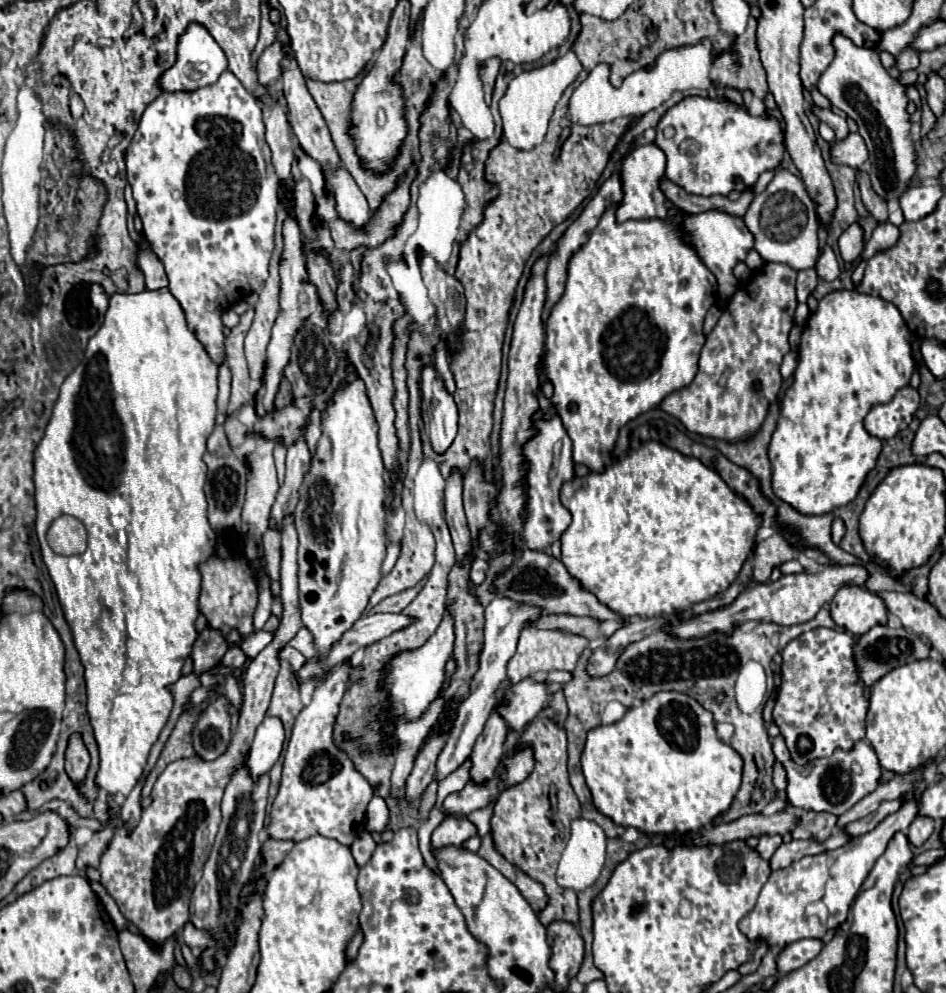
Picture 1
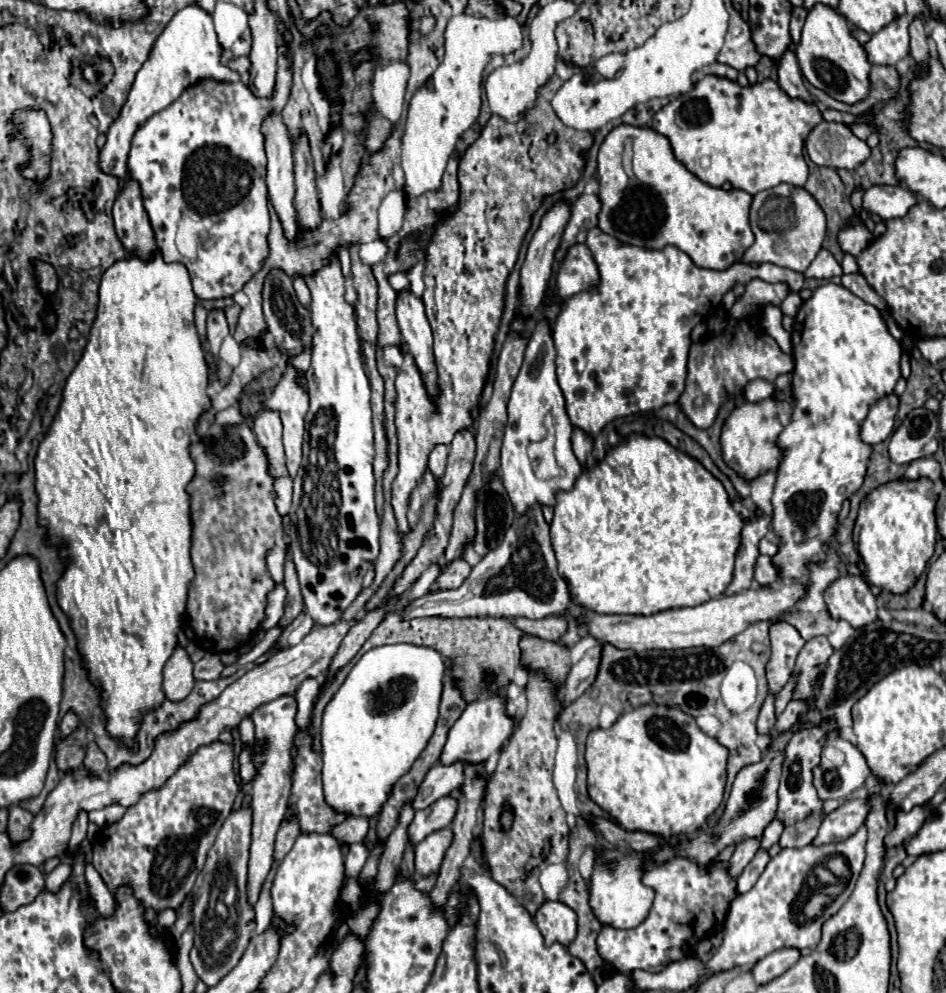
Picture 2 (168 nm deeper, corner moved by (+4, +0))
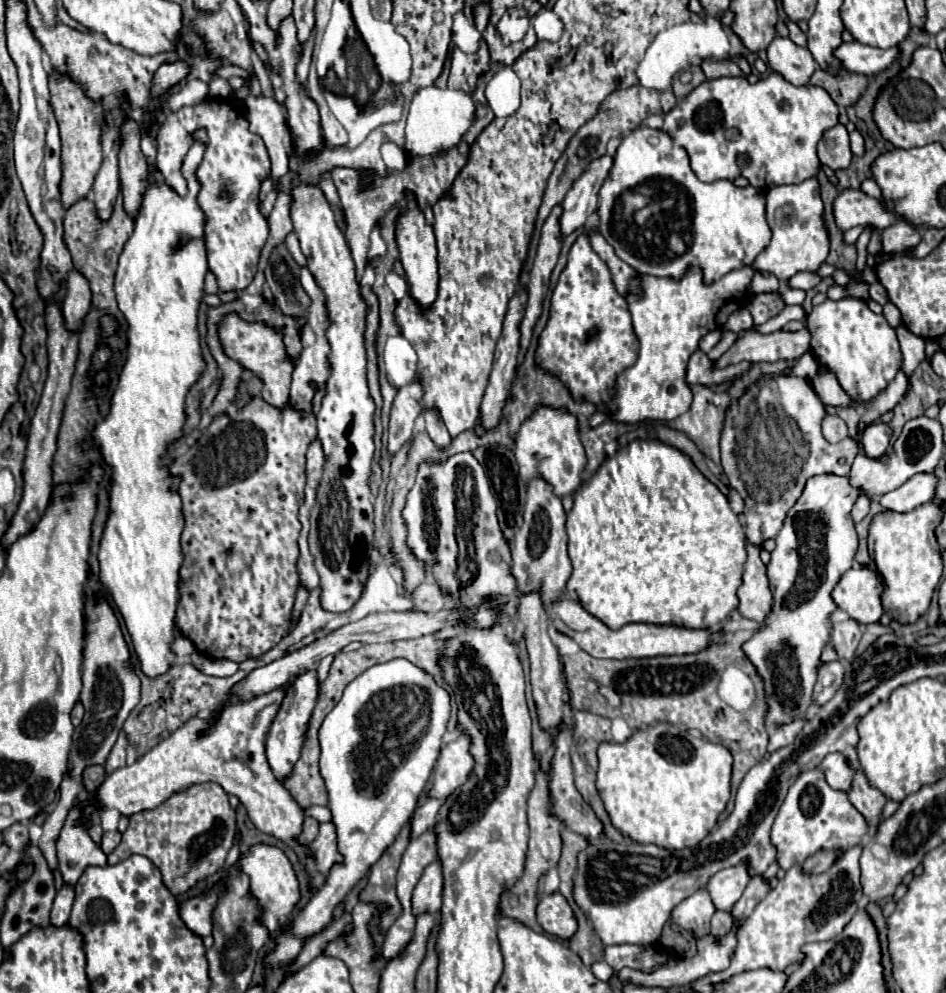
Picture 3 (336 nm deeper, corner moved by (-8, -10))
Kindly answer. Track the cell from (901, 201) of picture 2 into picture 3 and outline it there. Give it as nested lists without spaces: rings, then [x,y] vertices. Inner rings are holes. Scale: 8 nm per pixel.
[[[846,189],[834,201],[836,225],[846,231],[856,225],[874,225],[876,229],[886,229],[888,225],[900,221],[888,207],[884,207],[882,199],[872,199],[862,191]]]

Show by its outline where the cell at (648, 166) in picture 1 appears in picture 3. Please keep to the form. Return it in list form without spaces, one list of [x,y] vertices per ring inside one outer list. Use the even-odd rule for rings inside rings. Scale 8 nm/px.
[[[638,127],[636,131],[628,133],[622,137],[622,143],[614,155],[614,165],[612,165],[612,171],[608,173],[608,179],[604,181],[602,189],[600,189],[600,203],[598,203],[598,217],[600,217],[600,235],[614,247],[616,255],[628,263],[632,269],[636,269],[638,273],[646,273],[646,275],[658,275],[658,277],[682,277],[686,267],[688,265],[698,265],[702,267],[704,271],[704,281],[710,283],[710,281],[716,281],[720,279],[722,275],[734,271],[734,269],[740,269],[744,265],[750,265],[754,263],[756,255],[760,255],[760,251],[764,251],[764,247],[768,247],[768,239],[772,237],[770,233],[770,227],[764,219],[764,191],[762,189],[756,189],[752,185],[748,187],[736,187],[732,181],[714,181],[714,183],[704,183],[700,181],[694,171],[690,169],[690,161],[688,161],[688,153],[684,151],[684,147],[676,145],[672,141],[670,135],[666,135],[664,131],[660,129],[650,129],[650,127]]]

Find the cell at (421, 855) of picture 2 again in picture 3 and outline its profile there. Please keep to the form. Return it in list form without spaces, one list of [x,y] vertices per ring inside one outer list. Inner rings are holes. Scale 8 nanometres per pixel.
[[[436,859],[424,869],[414,889],[414,895],[412,895],[414,915],[424,913],[424,911],[436,915],[442,903],[442,889],[444,889],[444,875],[440,871],[440,859]]]

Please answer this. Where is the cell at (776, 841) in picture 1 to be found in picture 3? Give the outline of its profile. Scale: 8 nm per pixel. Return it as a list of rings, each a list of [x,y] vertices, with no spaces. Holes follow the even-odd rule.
[[[738,863],[736,867],[728,867],[724,871],[718,871],[708,881],[706,889],[708,889],[716,909],[732,913],[732,907],[740,899],[740,895],[744,893],[744,887],[748,885],[748,881],[750,881],[748,863]]]

